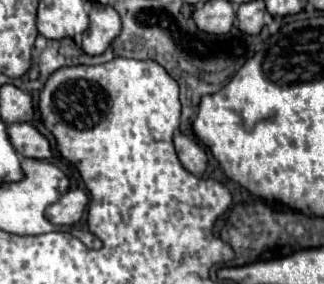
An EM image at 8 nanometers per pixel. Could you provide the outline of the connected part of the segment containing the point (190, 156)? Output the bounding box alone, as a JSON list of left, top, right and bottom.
[173,131,207,175]

